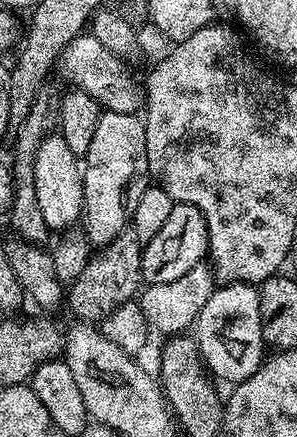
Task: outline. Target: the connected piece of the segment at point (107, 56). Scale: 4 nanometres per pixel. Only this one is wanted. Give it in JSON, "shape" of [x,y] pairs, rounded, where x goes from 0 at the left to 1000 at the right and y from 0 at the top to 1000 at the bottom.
{"shape":[[[306,78],[256,82],[236,101],[219,108],[199,135],[199,165],[205,174],[253,201],[276,201],[343,249],[387,261],[461,261],[481,247],[481,201],[458,178],[434,167],[438,149],[404,137],[333,87]]]}

